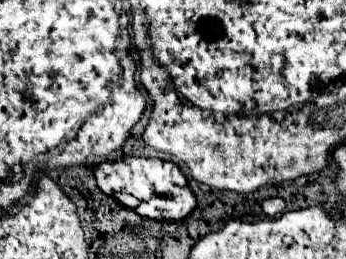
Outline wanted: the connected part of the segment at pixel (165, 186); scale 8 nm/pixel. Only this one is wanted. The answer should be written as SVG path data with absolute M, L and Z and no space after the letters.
M127 157L123 161L105 161L95 169L97 185L109 197L121 201L123 193L137 199L135 211L155 221L181 221L197 207L197 197L189 189L185 175L171 161L149 159L149 157Z

